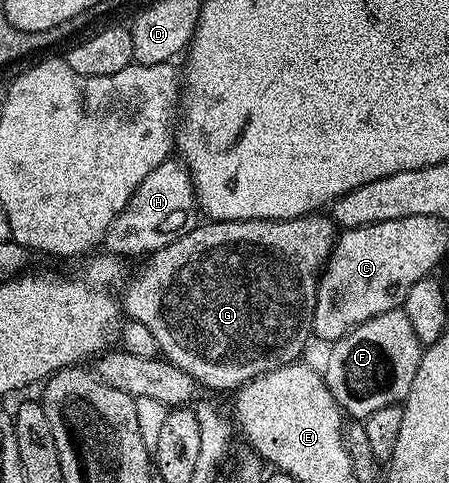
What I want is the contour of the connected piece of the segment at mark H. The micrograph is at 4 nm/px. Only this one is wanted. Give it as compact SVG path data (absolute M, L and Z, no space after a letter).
M170 157L158 165L158 169L146 173L142 185L134 189L130 201L126 201L126 209L110 221L110 229L106 229L102 247L107 254L117 257L124 255L141 255L147 257L152 252L162 249L180 239L188 231L198 225L198 204L196 192L192 190L192 179L188 169L179 158Z

